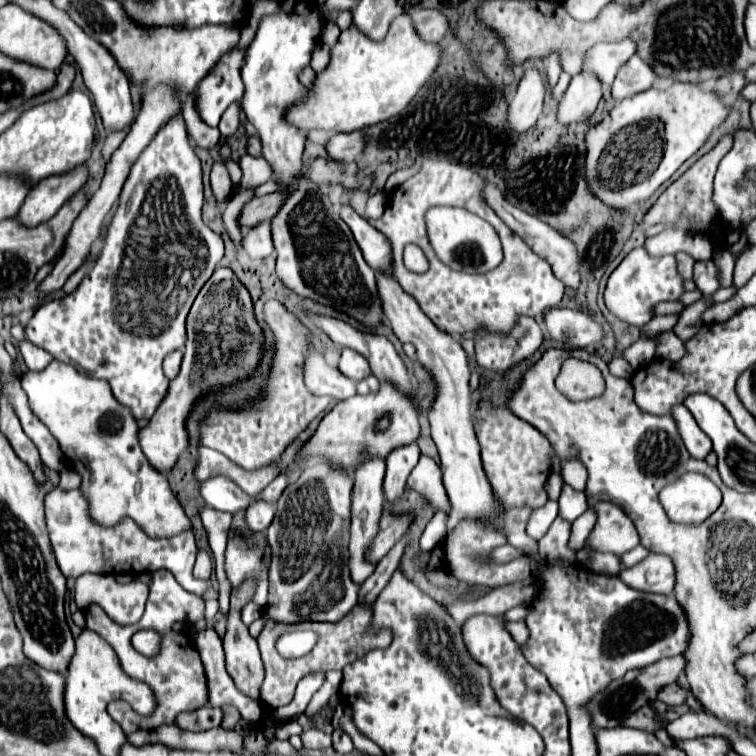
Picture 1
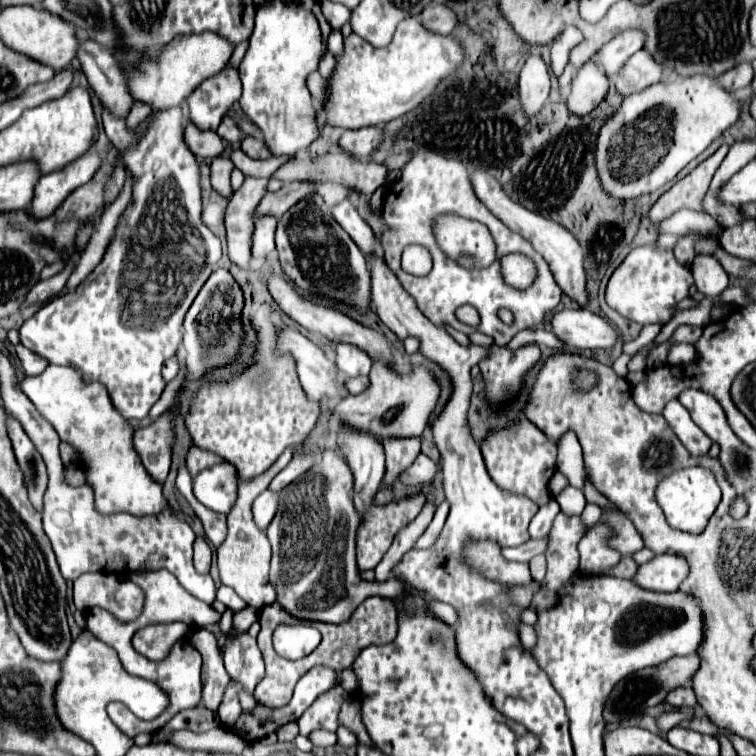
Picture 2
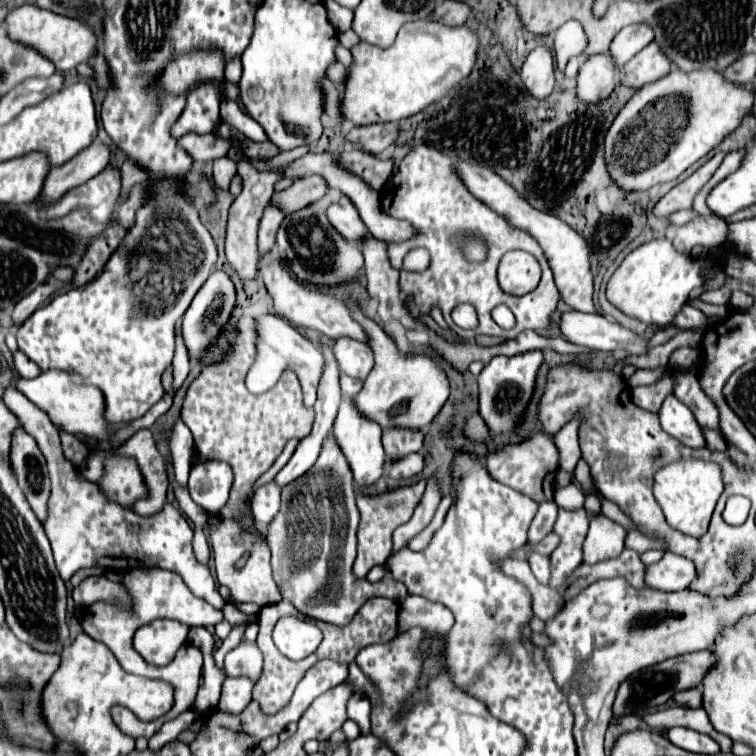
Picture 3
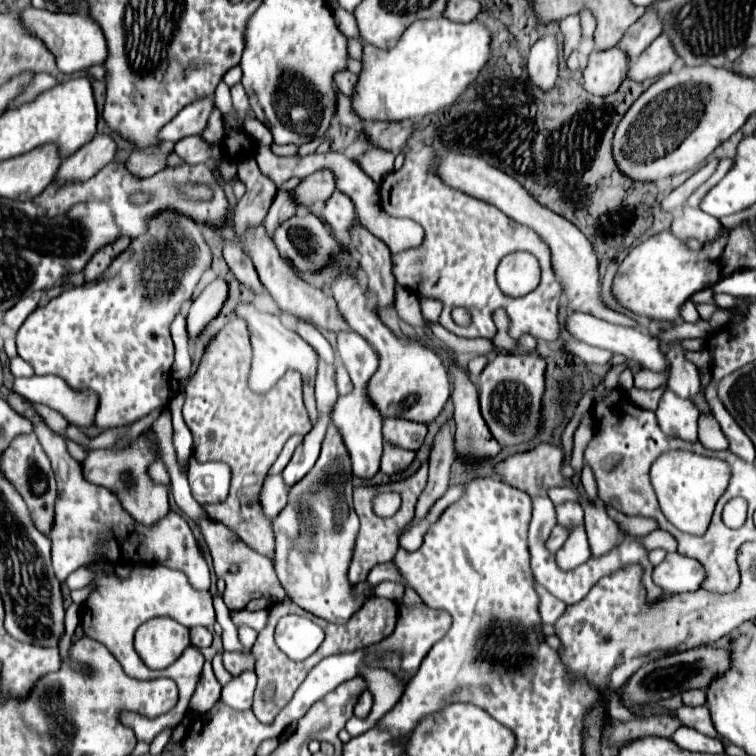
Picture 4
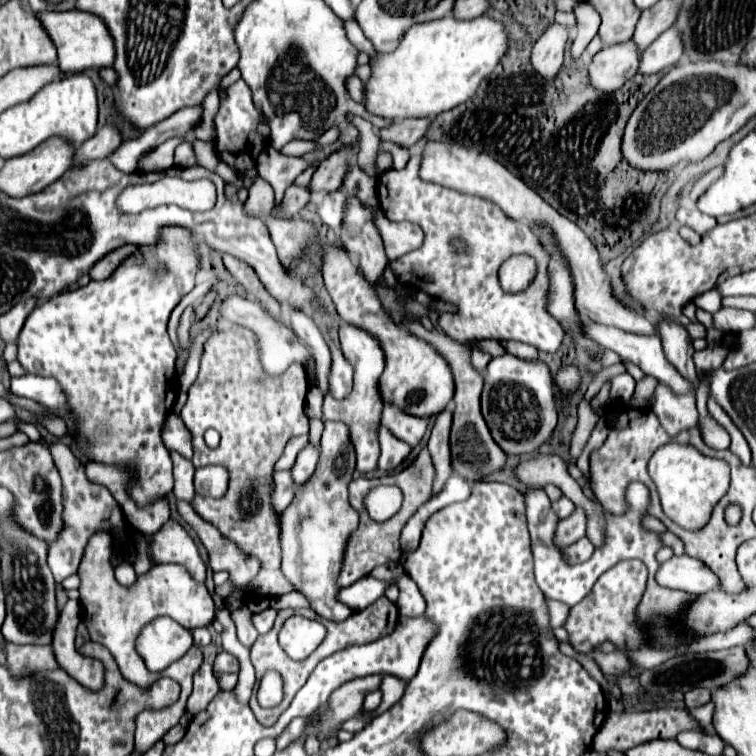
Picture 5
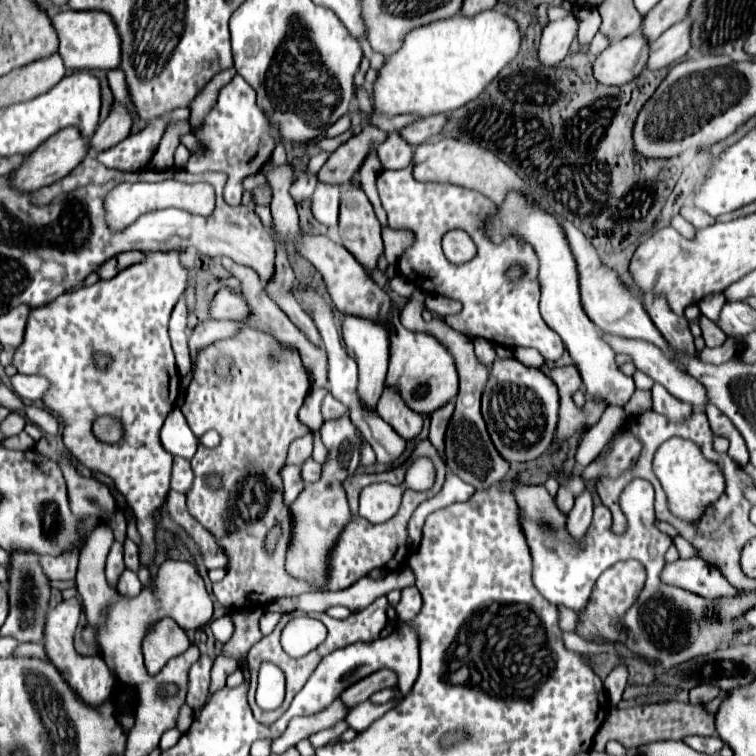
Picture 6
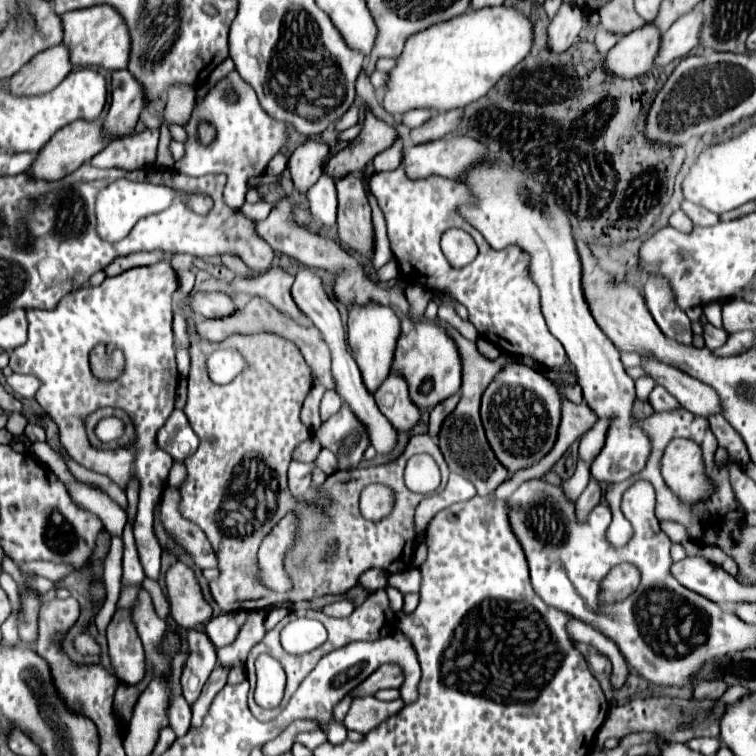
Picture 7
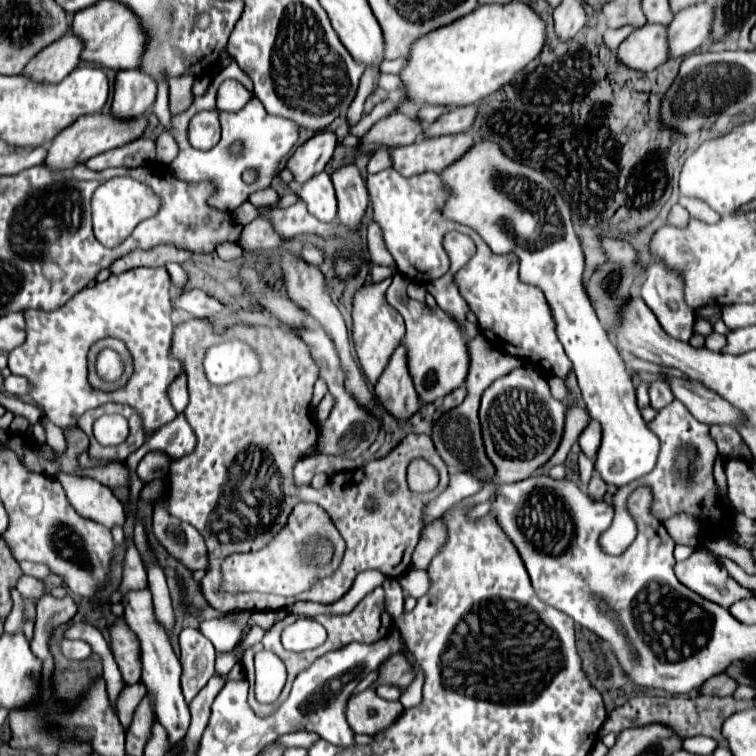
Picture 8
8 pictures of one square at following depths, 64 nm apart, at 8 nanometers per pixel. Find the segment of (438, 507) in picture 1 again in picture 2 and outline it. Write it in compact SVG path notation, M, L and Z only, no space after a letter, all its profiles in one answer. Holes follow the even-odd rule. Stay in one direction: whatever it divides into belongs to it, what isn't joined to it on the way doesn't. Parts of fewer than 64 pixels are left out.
M420 453L418 458L416 458L416 462L412 464L412 468L406 470L400 480L402 480L404 484L412 484L412 486L432 484L432 480L434 480L434 476L436 476L438 470L440 470L438 462L434 462L434 460L430 460L428 456Z

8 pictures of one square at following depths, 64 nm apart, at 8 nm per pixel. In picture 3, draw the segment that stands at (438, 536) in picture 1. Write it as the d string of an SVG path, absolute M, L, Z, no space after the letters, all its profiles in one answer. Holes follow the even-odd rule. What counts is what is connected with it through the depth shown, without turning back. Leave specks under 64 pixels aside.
M444 496L442 502L440 502L440 506L438 506L438 510L436 510L436 514L434 514L434 518L432 518L432 522L430 522L430 524L428 524L416 538L410 540L410 544L408 544L410 550L422 550L422 548L426 548L426 544L430 544L434 532L442 526L444 516L446 516L450 504L452 504L452 498L450 498L450 496Z

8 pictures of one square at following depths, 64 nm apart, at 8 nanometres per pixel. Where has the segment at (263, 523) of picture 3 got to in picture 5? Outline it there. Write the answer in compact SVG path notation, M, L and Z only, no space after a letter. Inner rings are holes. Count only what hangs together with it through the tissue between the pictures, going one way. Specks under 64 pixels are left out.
M288 470L274 472L274 476L272 476L272 508L274 508L274 512L282 512L292 502L292 494L294 494L294 482L292 482Z

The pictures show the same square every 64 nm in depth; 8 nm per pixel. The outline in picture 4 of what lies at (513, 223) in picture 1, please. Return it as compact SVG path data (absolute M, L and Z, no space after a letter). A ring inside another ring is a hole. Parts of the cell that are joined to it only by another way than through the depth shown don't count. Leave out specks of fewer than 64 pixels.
M446 154L446 156L440 158L438 174L452 188L462 190L462 192L466 192L466 194L470 194L470 196L474 196L478 200L484 200L484 202L496 206L498 210L502 210L514 222L526 224L528 228L532 228L534 232L538 232L538 236L542 238L542 242L546 242L548 248L550 248L554 274L558 278L560 286L562 286L564 302L568 304L568 308L572 312L586 312L586 314L592 314L596 318L608 320L612 324L636 326L636 322L632 318L628 318L624 314L618 314L614 310L608 310L600 302L598 260L596 260L596 254L592 250L592 244L588 242L588 238L574 224L570 224L566 218L558 216L556 212L550 212L548 208L540 206L514 178L510 178L502 170L490 166L484 158L466 156L466 154Z

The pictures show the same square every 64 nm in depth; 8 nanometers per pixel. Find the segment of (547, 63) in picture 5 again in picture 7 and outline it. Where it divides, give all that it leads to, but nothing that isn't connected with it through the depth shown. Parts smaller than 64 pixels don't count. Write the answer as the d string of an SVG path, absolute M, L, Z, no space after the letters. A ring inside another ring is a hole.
M562 4L558 16L548 24L550 52L558 54L570 48L578 40L584 24L586 24L586 18L582 10L578 10L574 4Z

